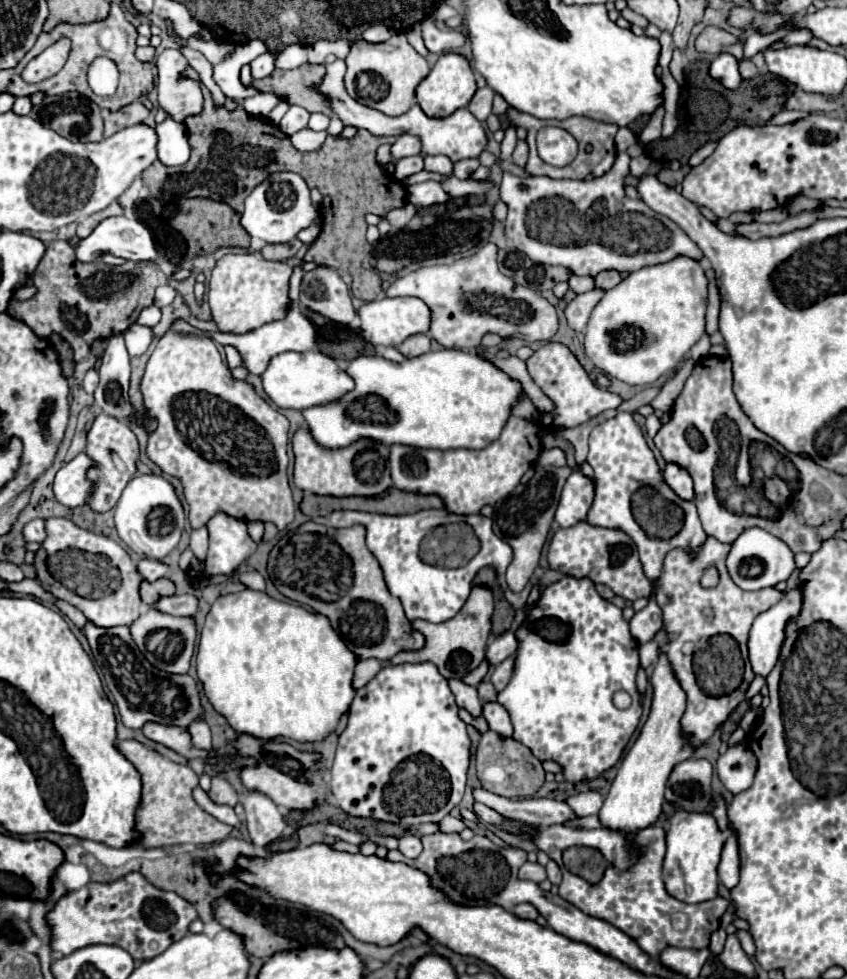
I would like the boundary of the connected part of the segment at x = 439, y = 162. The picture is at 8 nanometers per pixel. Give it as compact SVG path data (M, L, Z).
M425 155L425 169L433 171L433 173L441 173L441 175L451 175L453 163L445 155L435 155L435 157Z

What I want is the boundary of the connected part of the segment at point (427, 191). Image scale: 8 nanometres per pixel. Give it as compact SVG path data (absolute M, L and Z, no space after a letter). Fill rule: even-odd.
M425 181L425 183L411 185L407 193L409 193L409 201L415 207L429 207L429 205L447 203L453 199L449 193L445 193L437 181Z

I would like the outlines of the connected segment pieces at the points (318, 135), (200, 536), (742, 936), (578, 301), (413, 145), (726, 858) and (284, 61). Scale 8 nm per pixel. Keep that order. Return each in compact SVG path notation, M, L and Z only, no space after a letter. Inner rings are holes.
M301 129L295 135L291 135L291 143L299 151L315 151L323 145L327 137L327 131L311 131L311 129Z
M205 525L191 531L191 545L189 547L191 547L193 555L199 561L203 561L205 555L207 555L207 539L209 539L209 533L207 533L207 527Z
M737 931L737 937L739 937L739 941L741 941L743 951L745 951L749 957L755 957L755 943L753 943L751 935L749 935L747 931Z
M591 289L587 293L577 295L567 307L565 307L565 317L569 321L569 327L575 331L583 331L587 327L589 315L593 311L593 307L601 301L603 291L601 289Z
M401 135L397 137L397 141L391 147L391 155L393 159L401 159L401 157L409 157L409 155L421 155L423 147L419 143L419 137L415 135Z
M729 829L729 837L725 841L723 847L723 855L721 855L721 863L719 863L719 881L727 887L733 889L739 883L739 851L737 851L737 837L735 831Z
M289 45L275 55L275 61L277 61L277 67L281 69L295 69L307 63L307 51L303 45Z

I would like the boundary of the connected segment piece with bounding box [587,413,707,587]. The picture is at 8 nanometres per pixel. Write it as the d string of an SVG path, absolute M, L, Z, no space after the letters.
M617 413L613 419L607 419L591 431L587 461L595 471L597 485L595 503L587 521L591 525L615 527L629 533L639 547L645 575L655 587L659 585L663 559L671 549L683 549L693 555L703 547L707 535L701 527L695 503L675 495L663 481L657 461L631 413Z

